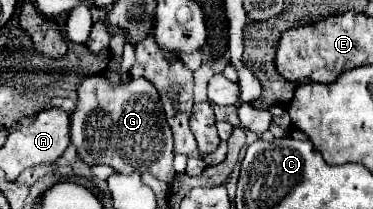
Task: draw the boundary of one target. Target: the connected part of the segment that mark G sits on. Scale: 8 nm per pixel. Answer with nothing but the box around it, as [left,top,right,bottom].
[71,74,175,182]

